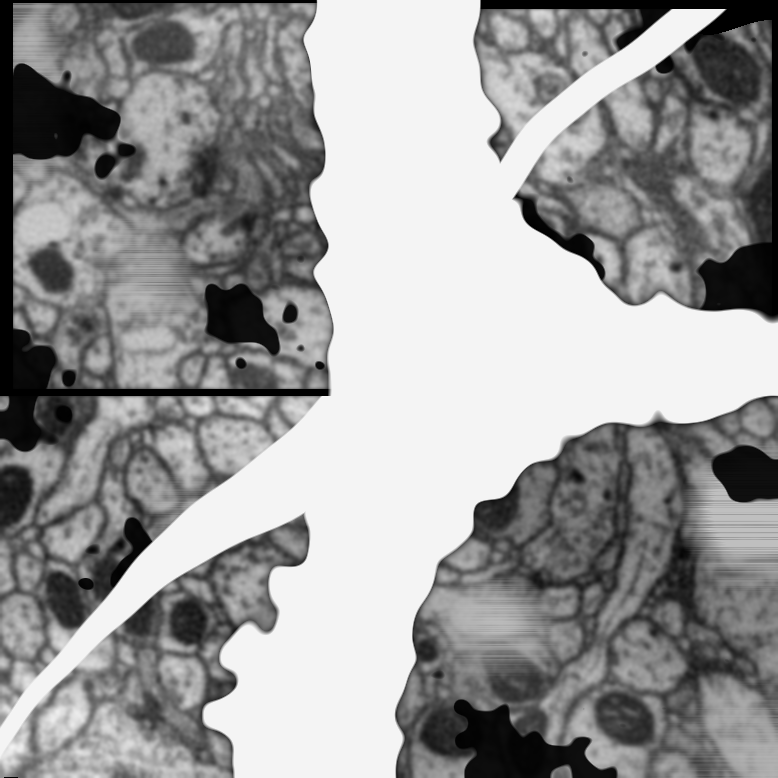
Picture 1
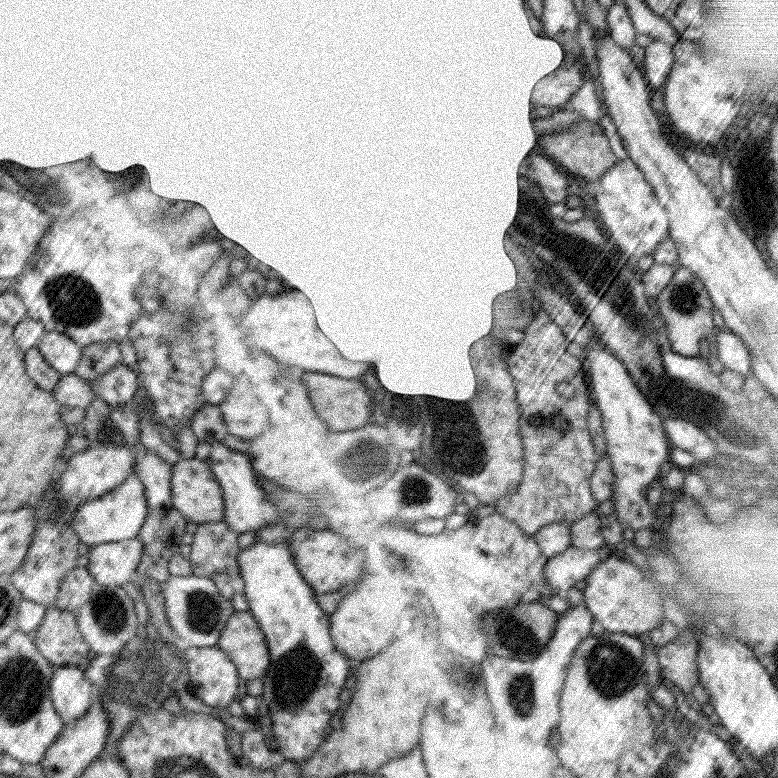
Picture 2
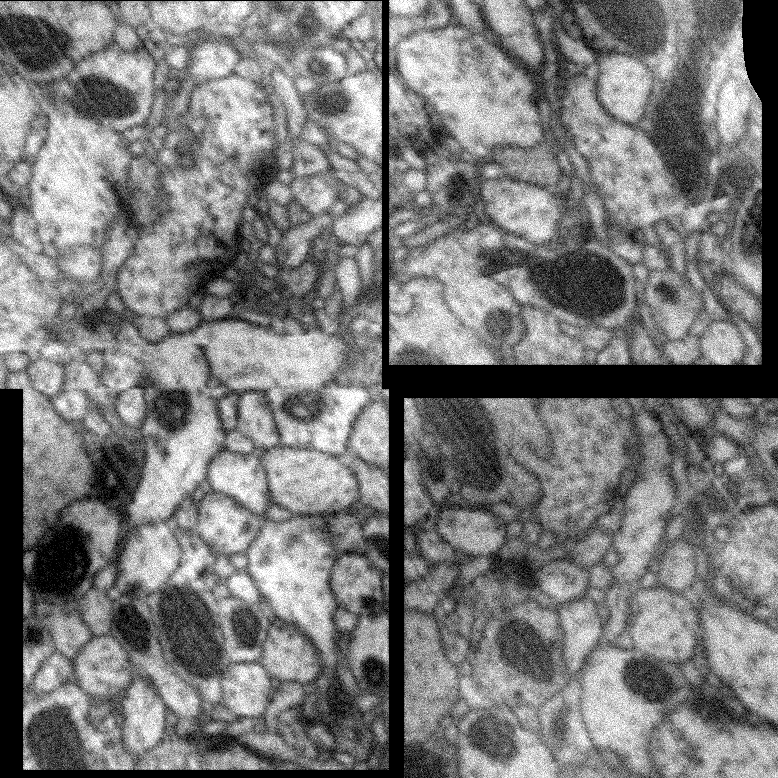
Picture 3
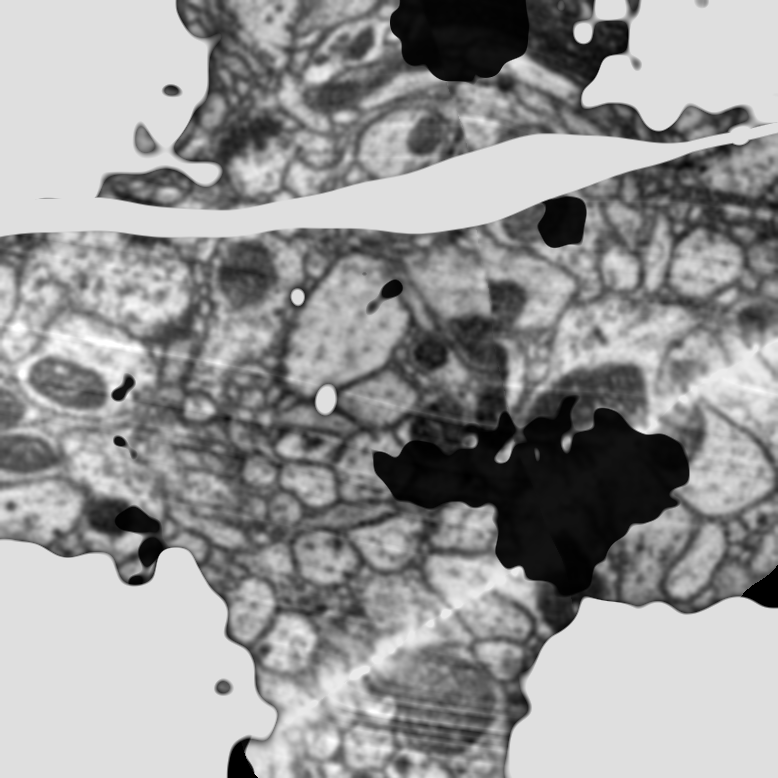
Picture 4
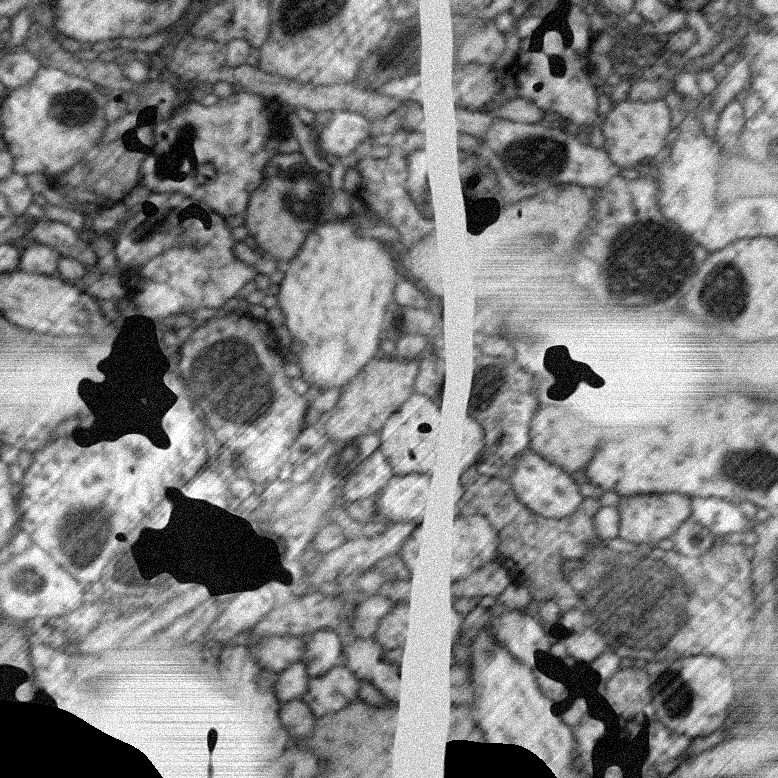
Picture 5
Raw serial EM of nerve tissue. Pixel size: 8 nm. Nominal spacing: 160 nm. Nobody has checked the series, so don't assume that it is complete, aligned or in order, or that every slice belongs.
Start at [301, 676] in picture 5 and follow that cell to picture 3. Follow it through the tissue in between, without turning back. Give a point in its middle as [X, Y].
[48, 378]

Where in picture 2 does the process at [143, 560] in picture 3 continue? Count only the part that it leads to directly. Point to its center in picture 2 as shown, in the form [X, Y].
[116, 564]

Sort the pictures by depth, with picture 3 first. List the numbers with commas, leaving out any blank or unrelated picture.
3, 1, 2, 4, 5

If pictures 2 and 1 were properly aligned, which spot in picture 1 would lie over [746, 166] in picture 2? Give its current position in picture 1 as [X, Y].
[763, 226]

